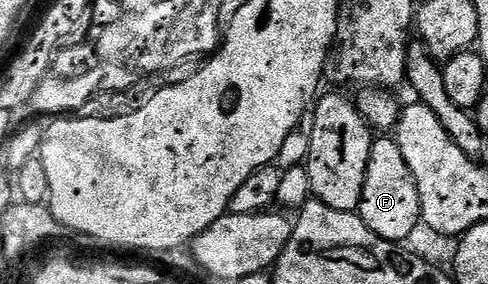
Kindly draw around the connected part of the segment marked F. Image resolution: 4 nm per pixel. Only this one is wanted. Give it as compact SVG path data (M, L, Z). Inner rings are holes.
M380 136L372 143L358 213L370 232L374 232L382 242L407 243L404 241L415 232L416 225L421 225L416 181L406 160L402 160L402 148L398 148L395 137Z

